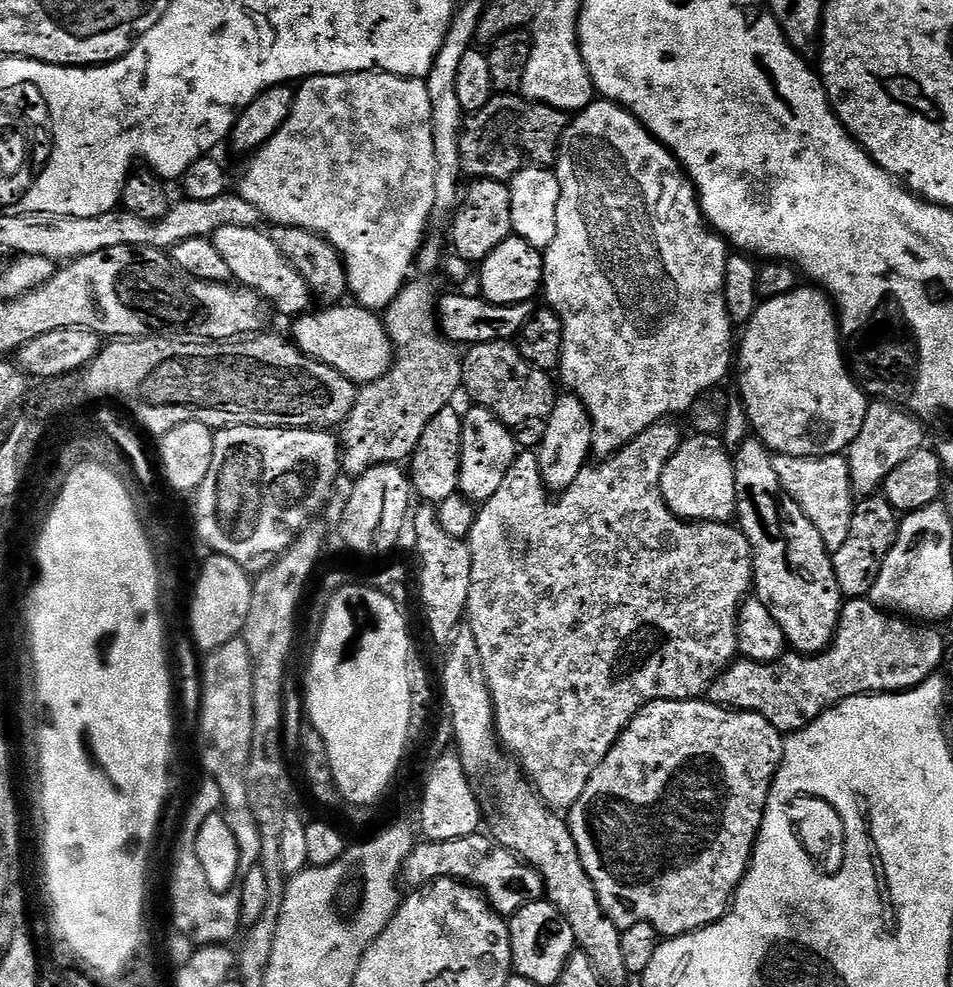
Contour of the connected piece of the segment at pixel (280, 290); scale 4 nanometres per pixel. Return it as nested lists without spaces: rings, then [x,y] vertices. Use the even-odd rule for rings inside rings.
[[[222,226],[212,235],[212,245],[222,254],[226,266],[230,266],[232,280],[237,285],[252,288],[269,301],[273,309],[276,308],[284,316],[299,317],[309,311],[310,293],[308,283],[302,278],[302,274],[292,263],[278,250],[278,246],[272,241],[267,231],[260,232],[259,227],[246,228],[244,226]]]

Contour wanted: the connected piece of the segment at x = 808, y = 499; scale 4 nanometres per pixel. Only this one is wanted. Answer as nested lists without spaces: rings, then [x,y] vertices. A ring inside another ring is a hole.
[[[773,455],[774,470],[778,474],[778,482],[802,506],[806,518],[814,522],[814,526],[822,534],[824,545],[834,553],[842,547],[850,534],[850,522],[858,500],[852,491],[850,466],[847,455],[839,456],[782,456]]]

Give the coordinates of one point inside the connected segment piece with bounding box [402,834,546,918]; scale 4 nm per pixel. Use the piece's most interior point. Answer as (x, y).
(508, 883)

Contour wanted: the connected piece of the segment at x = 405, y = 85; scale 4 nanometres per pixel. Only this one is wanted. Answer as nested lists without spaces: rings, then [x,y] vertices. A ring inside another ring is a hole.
[[[379,70],[348,72],[344,76],[310,76],[295,89],[292,112],[288,115],[286,123],[263,146],[251,153],[249,160],[252,161],[249,162],[248,169],[240,180],[238,195],[246,198],[250,206],[257,208],[265,221],[273,220],[271,222],[273,225],[305,228],[318,233],[323,240],[329,240],[334,250],[344,259],[351,299],[362,308],[387,309],[408,283],[410,279],[408,271],[413,271],[417,251],[426,236],[424,230],[428,226],[428,219],[432,220],[434,216],[434,134],[431,126],[430,93],[425,81],[411,76],[395,76]]]

